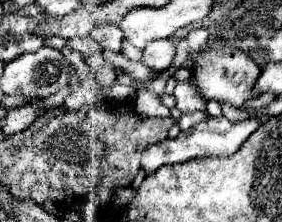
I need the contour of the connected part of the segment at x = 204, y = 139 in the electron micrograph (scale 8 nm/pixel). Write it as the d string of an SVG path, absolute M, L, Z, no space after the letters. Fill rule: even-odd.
M225 116L221 118L205 118L203 122L195 124L193 128L189 128L187 132L181 132L177 138L167 138L159 144L147 146L141 154L141 166L143 170L147 170L147 174L153 174L155 170L159 170L165 164L181 164L181 162L189 162L193 158L227 158L231 154L235 154L241 144L261 126L261 122L257 118L251 120L241 120L241 122L231 122Z

